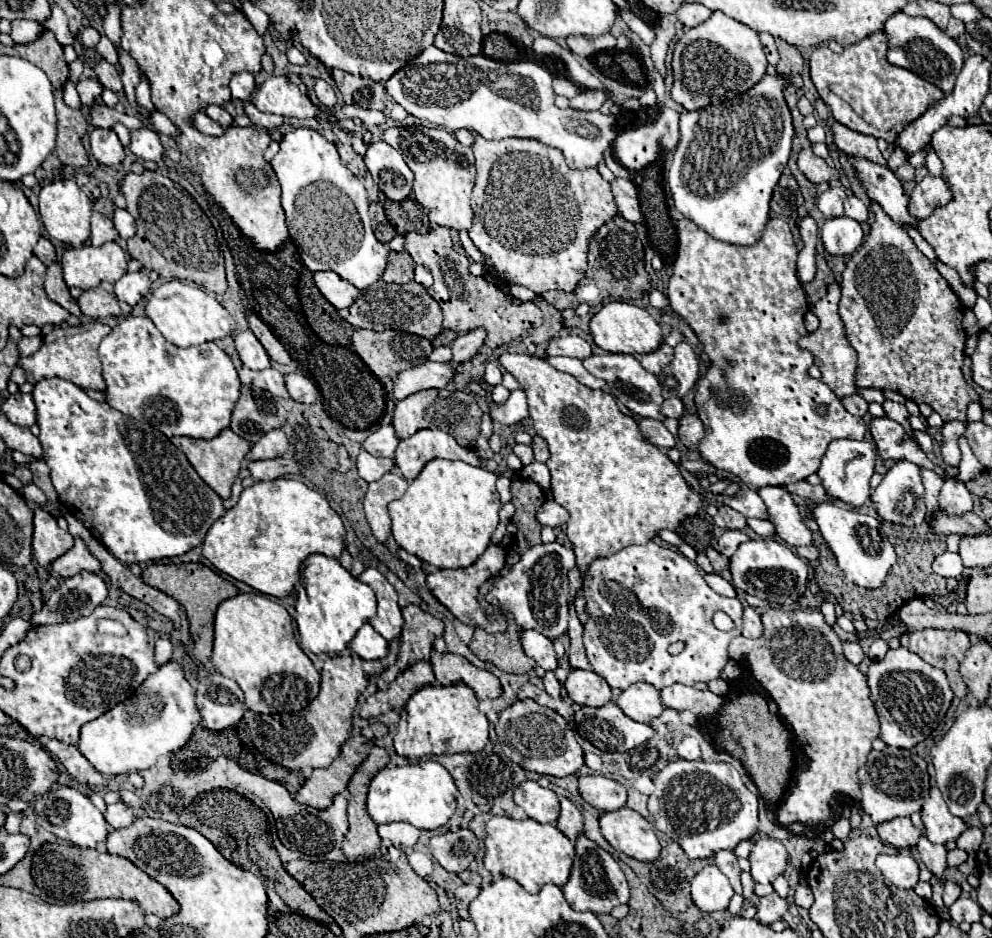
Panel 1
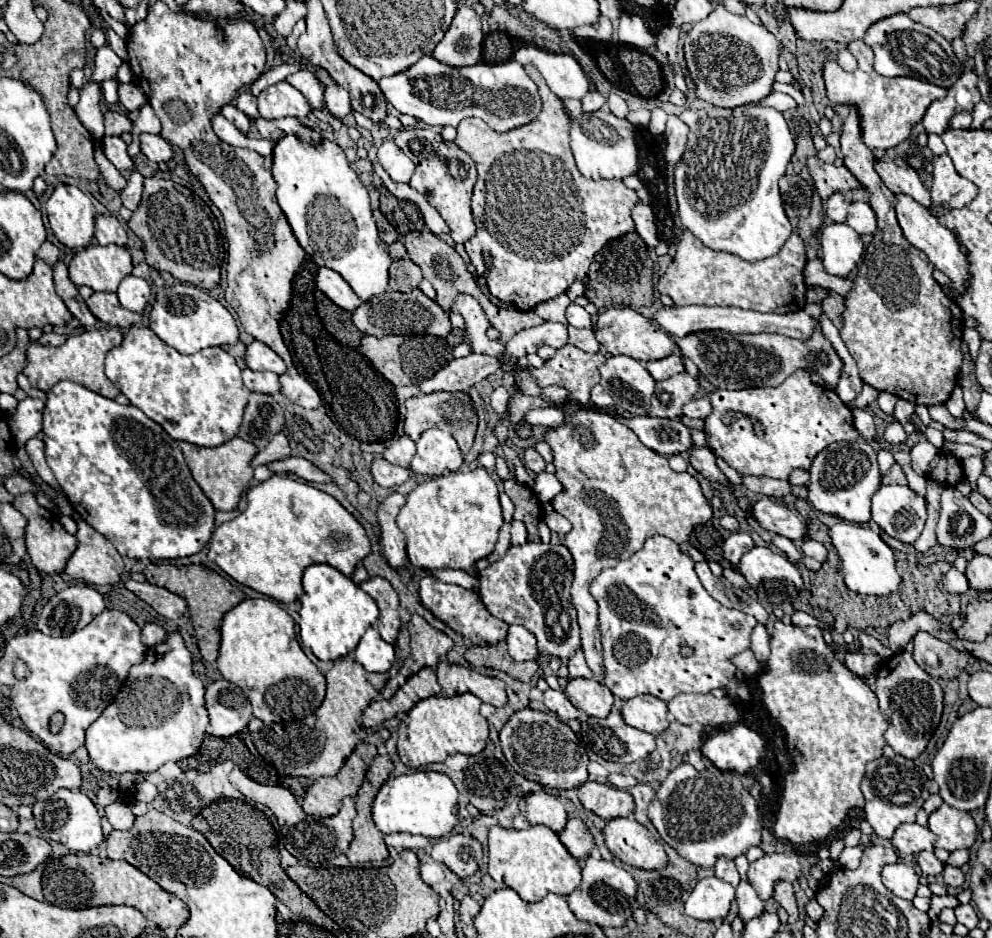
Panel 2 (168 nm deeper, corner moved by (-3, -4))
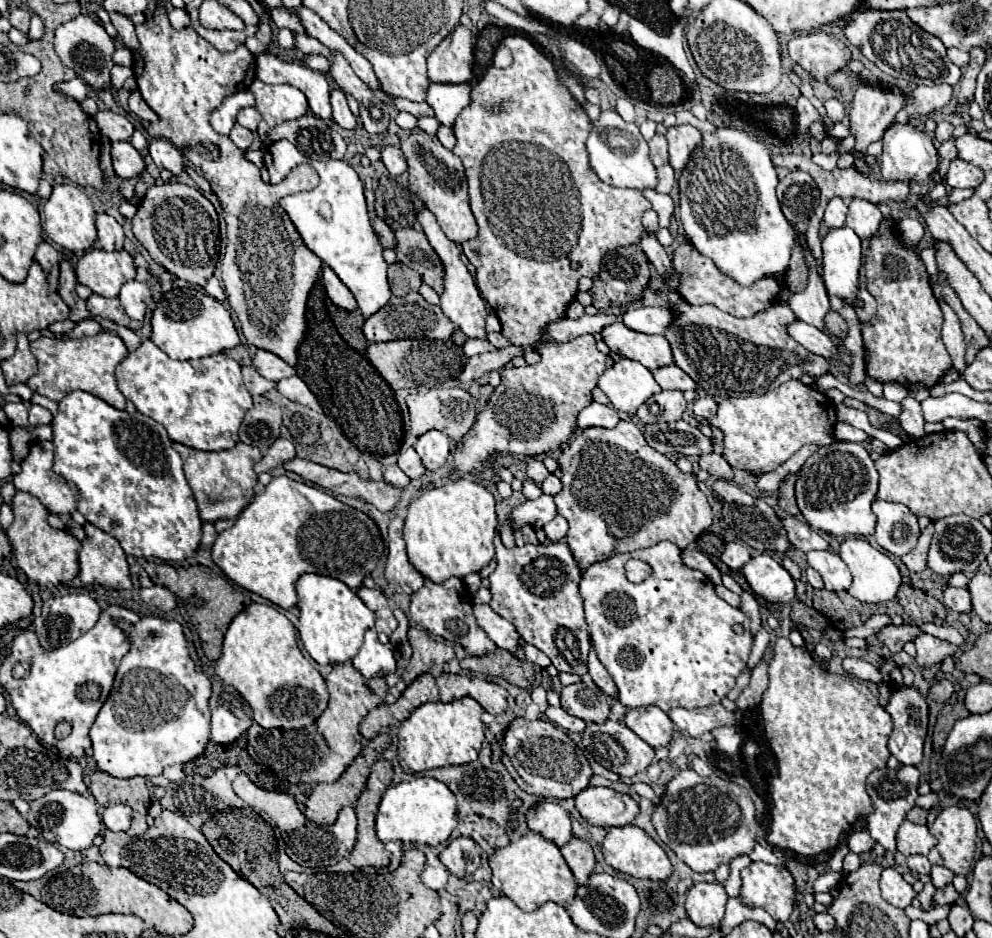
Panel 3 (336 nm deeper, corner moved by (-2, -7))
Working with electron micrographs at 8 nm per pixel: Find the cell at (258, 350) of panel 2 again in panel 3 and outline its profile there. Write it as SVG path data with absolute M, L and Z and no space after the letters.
M256 350L254 358L252 358L252 366L258 370L260 376L264 376L266 380L272 380L272 382L294 376L294 368L268 350Z

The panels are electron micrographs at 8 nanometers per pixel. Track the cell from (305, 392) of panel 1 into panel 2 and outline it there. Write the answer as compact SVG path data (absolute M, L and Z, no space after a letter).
M285 373L279 377L279 383L281 383L281 393L289 401L293 401L301 407L307 407L307 409L315 409L321 405L319 393L313 389L313 385L305 377Z

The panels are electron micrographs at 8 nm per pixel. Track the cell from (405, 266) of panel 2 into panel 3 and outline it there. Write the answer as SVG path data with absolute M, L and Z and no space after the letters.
M402 262L390 264L388 282L390 282L390 290L394 296L406 296L408 292L418 290L422 286L418 272L414 272L412 268L406 268Z

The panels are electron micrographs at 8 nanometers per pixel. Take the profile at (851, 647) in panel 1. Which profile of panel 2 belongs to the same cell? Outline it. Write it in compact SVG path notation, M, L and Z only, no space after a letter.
M847 653L845 655L845 665L849 667L849 671L853 671L859 677L869 677L869 675L877 675L879 665L881 665L881 657L875 653Z

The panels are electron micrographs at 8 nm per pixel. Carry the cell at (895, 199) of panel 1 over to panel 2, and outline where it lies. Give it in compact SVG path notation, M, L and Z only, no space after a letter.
M897 195L897 217L907 241L919 251L923 251L929 257L929 261L935 265L935 269L939 269L951 279L951 285L955 287L955 291L963 295L967 291L967 281L969 281L969 261L967 261L967 255L961 251L957 237L947 227L943 227L937 221L937 217L933 217L925 207L915 203L907 195Z

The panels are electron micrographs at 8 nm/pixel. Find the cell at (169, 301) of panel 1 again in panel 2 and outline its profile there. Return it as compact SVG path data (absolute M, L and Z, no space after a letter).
M179 281L171 287L157 289L149 327L161 341L183 355L191 355L213 345L235 345L239 341L239 331L233 315L217 299L209 297L207 291Z

